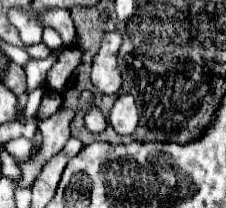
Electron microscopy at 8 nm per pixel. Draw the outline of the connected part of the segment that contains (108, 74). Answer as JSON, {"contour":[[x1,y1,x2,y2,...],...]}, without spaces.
{"contour":[[111,32,103,38,101,50,93,58,91,82,103,94,119,94,119,90,121,90,123,80,117,70,119,46,121,46,121,36,117,32]]}

